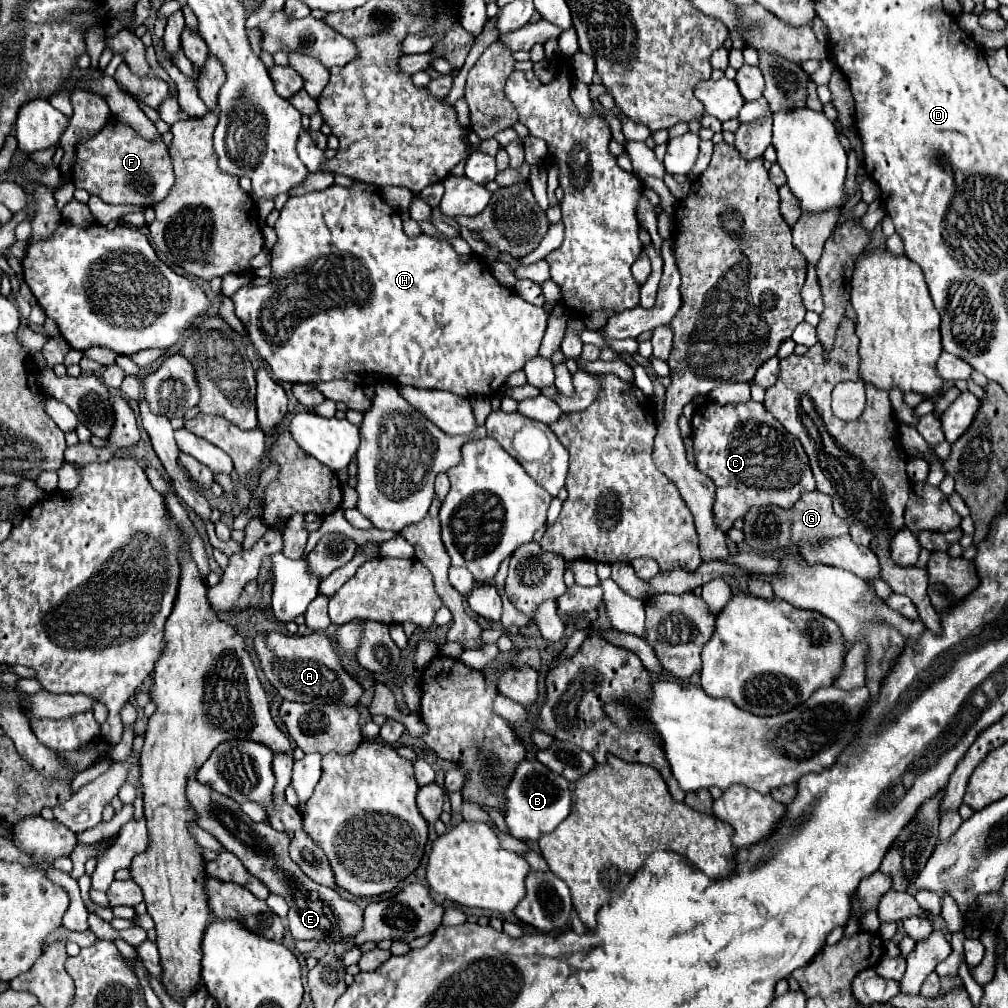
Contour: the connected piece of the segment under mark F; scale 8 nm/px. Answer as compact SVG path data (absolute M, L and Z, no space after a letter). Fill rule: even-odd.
M110 116L100 132L92 134L90 138L82 140L76 146L76 160L72 164L72 182L76 188L82 188L88 194L102 198L108 204L142 204L142 206L146 206L146 204L160 202L162 198L166 198L166 194L174 186L172 158L170 158L168 146L162 142L162 138L146 140L134 128L130 128L126 122L118 120L116 116Z

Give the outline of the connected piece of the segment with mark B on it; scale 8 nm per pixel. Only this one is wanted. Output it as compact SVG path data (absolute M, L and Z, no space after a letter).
M522 760L504 790L504 820L508 832L518 840L538 840L542 832L552 832L570 814L568 780L554 774L538 760Z

